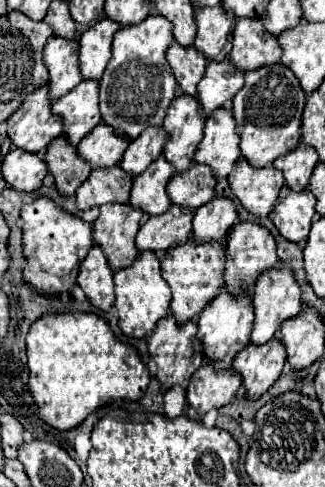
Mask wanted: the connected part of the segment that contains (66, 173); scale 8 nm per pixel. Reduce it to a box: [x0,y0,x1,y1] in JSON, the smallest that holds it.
[45,136,91,196]

